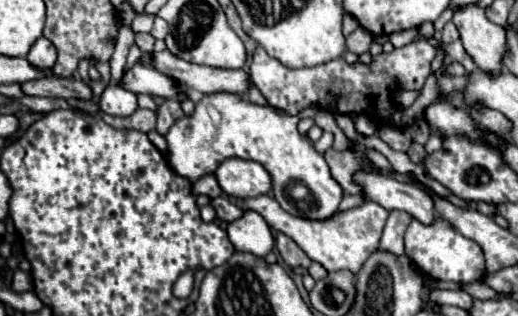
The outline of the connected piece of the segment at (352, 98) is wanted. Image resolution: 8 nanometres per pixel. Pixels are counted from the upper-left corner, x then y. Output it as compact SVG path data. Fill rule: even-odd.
M416 39L402 49L394 49L392 53L374 55L370 63L346 63L342 57L332 59L328 63L304 69L288 69L278 59L270 57L262 47L254 51L250 63L250 79L266 97L268 105L280 109L284 115L298 115L308 105L318 109L338 111L342 115L358 115L368 113L382 127L396 127L392 121L394 101L392 93L396 87L406 91L422 91L424 81L428 79L430 63L436 55L436 47L424 39Z

